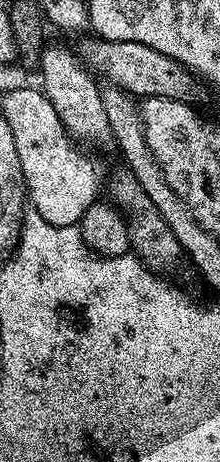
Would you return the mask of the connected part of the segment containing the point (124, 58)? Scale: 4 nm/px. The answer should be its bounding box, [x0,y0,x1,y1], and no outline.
[77,36,197,100]

